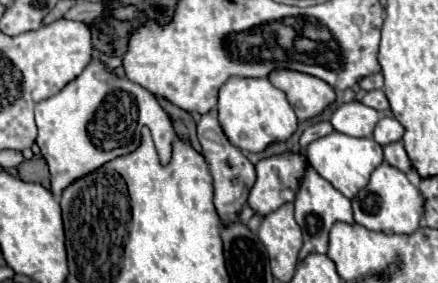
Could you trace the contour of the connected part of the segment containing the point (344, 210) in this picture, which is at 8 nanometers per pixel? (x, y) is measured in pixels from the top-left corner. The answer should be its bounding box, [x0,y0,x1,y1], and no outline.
[294,164,354,260]

